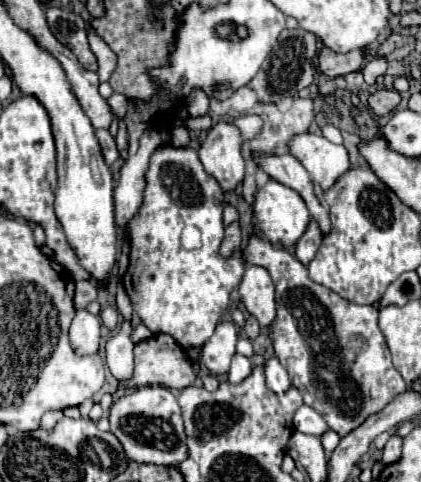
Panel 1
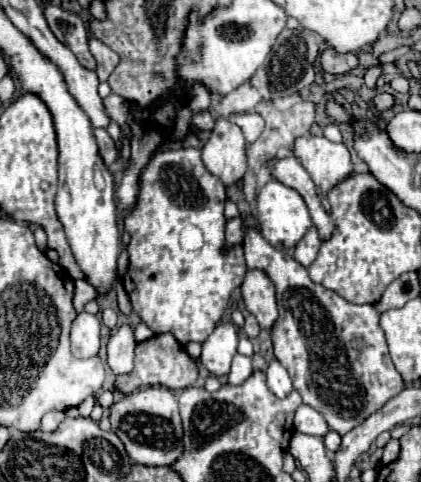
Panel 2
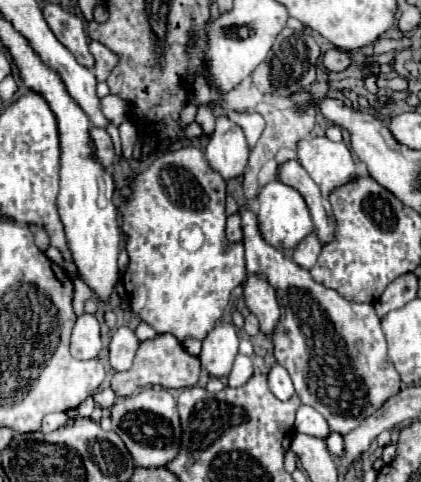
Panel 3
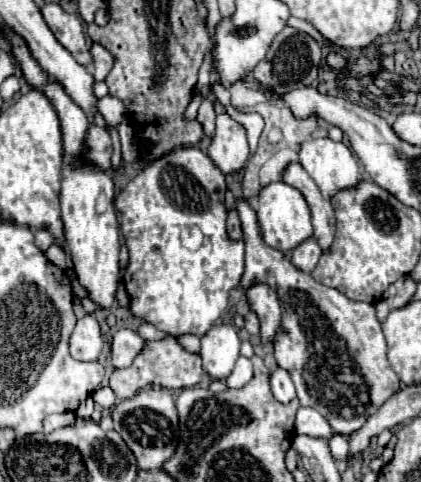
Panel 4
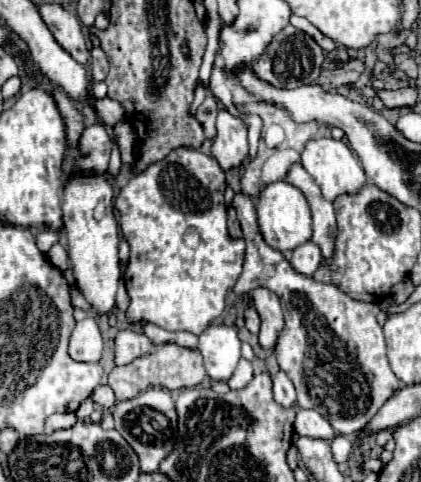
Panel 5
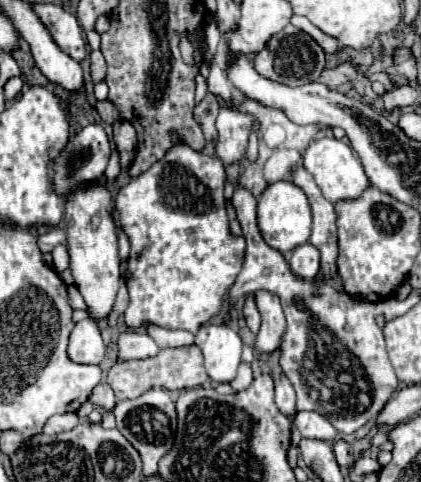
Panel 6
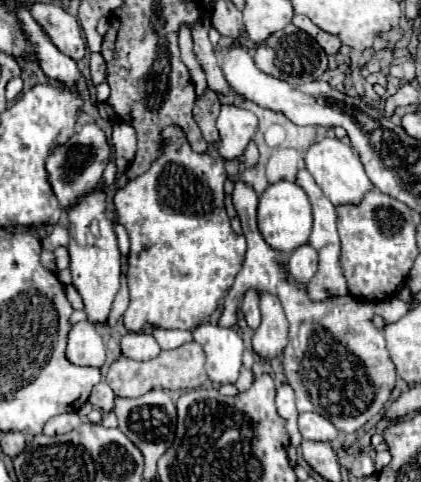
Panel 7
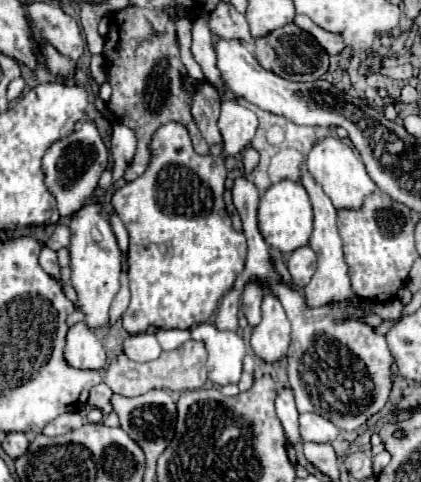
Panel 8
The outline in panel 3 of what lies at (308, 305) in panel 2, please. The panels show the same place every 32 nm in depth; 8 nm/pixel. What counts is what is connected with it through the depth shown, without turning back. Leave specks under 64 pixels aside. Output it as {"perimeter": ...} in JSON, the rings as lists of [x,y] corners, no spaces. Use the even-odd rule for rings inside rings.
{"perimeter":[[[240,208],[238,212],[242,218],[242,230],[244,230],[246,276],[256,274],[264,278],[276,290],[278,304],[282,310],[280,324],[276,326],[272,334],[276,362],[288,370],[302,404],[316,408],[326,418],[332,432],[346,436],[350,430],[358,428],[370,414],[374,414],[390,396],[400,392],[400,386],[402,386],[398,372],[392,368],[392,362],[388,360],[386,338],[380,328],[376,310],[372,304],[350,302],[344,296],[340,296],[336,290],[314,282],[308,270],[300,268],[298,264],[292,262],[290,256],[284,256],[284,252],[264,242],[264,238],[260,236],[254,212],[250,212],[248,208]]]}

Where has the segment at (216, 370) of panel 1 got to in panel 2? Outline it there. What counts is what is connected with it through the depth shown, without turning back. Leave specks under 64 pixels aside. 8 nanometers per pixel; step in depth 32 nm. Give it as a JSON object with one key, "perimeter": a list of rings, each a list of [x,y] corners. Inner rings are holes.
{"perimeter":[[[232,322],[218,324],[214,332],[202,342],[200,362],[214,376],[226,376],[230,372],[232,358],[238,348],[238,332]]]}

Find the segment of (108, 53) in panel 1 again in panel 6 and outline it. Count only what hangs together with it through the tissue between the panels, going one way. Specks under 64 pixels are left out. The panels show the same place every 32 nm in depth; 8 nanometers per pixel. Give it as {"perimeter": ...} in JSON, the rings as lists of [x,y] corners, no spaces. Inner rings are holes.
{"perimeter":[[[96,50],[96,52],[90,54],[90,62],[92,62],[92,64],[90,64],[92,80],[94,80],[94,84],[98,84],[98,82],[102,82],[102,80],[106,78],[106,60],[104,60],[102,52]]]}

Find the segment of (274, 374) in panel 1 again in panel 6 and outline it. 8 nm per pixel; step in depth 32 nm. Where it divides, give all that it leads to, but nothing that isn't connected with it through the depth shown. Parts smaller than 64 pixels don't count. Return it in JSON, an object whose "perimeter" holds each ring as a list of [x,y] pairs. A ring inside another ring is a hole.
{"perimeter":[[[286,376],[276,380],[276,406],[284,416],[296,416],[296,394]]]}

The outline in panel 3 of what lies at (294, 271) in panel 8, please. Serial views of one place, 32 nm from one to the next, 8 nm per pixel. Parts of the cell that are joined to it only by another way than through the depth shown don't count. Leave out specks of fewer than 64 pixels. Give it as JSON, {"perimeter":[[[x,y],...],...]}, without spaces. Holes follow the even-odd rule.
{"perimeter":[[[312,232],[310,236],[306,236],[306,238],[294,248],[294,256],[292,256],[292,258],[294,258],[294,262],[296,262],[300,268],[310,270],[310,268],[316,264],[320,250],[322,250],[322,246],[320,246],[320,242],[316,240],[316,234]]]}

